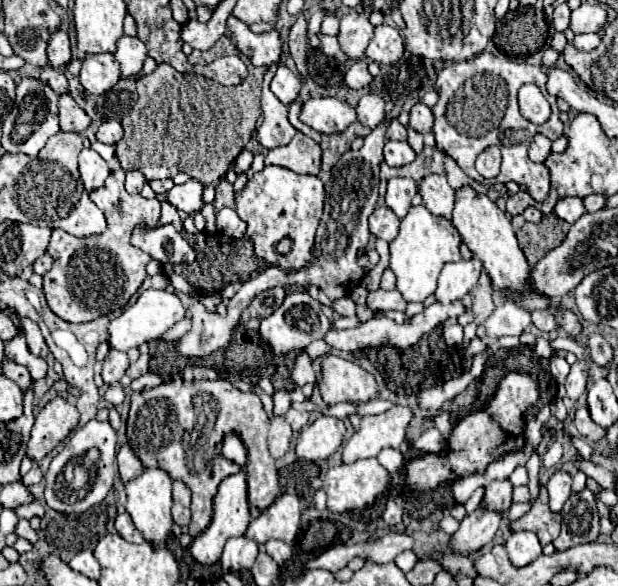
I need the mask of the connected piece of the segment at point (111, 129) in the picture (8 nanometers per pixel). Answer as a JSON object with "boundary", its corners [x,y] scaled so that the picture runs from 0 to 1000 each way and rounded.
{"boundary":[[[188,205],[165,208],[159,225],[155,225],[155,235],[165,246],[188,246],[188,242],[194,242],[197,239],[197,215],[194,215],[194,208],[188,208]]]}

